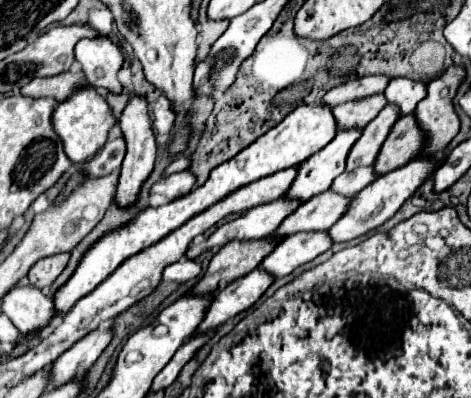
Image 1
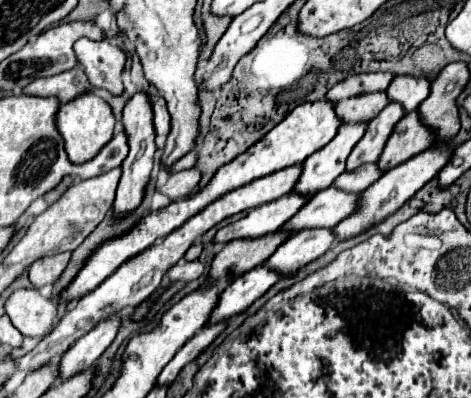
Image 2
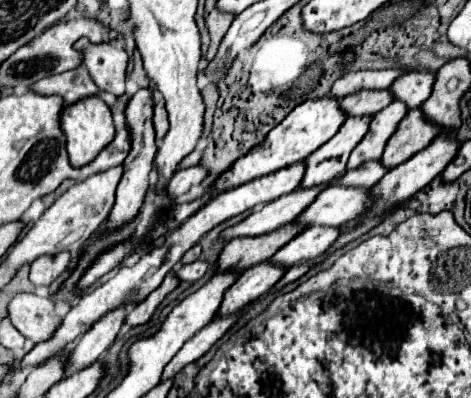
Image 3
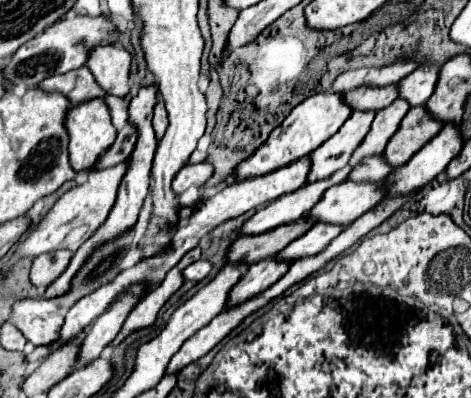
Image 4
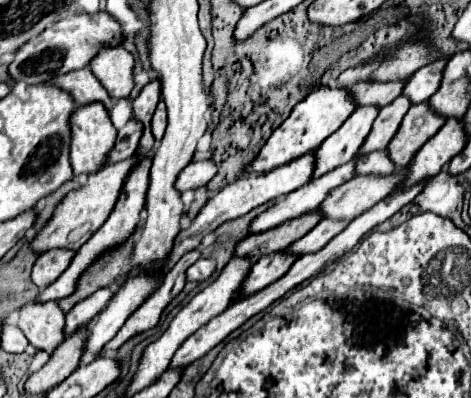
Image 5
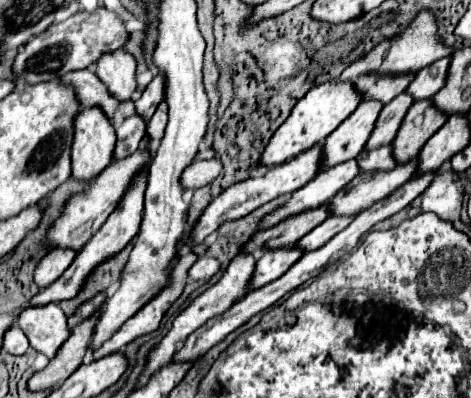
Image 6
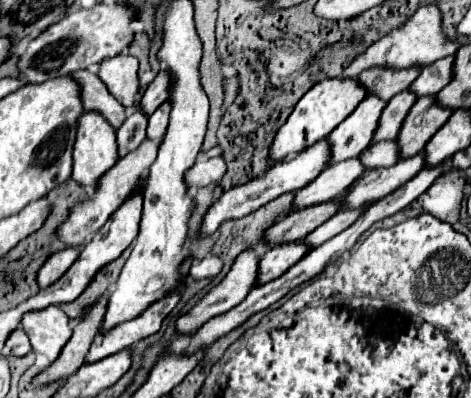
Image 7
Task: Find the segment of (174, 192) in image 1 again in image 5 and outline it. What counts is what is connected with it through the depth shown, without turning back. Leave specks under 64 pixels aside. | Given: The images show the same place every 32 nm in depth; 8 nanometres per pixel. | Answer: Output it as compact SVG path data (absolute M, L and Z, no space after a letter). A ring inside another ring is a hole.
M212 160L192 162L180 172L180 176L176 180L176 188L180 188L180 192L184 192L184 190L190 190L190 188L206 186L216 176L216 172L218 172L218 166Z

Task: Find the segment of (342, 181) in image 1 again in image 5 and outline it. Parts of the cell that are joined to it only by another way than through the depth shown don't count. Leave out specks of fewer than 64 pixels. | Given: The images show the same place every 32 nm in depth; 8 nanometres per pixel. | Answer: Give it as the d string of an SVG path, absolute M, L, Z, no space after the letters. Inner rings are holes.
M388 148L378 150L378 152L370 152L370 154L362 154L356 160L356 174L380 174L384 176L384 172L392 172L394 162L388 156Z

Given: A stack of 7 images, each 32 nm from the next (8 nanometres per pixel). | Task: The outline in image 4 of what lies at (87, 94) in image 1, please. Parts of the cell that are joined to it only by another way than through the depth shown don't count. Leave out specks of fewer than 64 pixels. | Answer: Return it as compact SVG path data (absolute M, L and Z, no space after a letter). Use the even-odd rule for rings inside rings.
M102 100L74 106L68 112L70 164L74 172L84 172L96 166L98 158L114 144L116 128L112 126L108 106Z

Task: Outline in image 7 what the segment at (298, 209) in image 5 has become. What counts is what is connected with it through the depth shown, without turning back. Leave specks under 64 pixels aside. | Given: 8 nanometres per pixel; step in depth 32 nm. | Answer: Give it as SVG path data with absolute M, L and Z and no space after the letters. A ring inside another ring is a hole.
M348 158L338 164L330 164L314 182L296 192L294 208L306 208L340 196L354 184L354 180L362 176L362 172L364 164L360 162L360 158Z

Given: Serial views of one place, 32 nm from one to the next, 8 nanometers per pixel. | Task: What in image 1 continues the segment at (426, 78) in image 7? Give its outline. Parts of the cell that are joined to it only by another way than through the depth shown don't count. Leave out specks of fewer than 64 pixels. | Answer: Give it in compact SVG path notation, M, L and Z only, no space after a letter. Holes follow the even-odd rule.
M392 78L384 90L386 100L400 108L400 114L412 114L418 102L426 96L426 82L416 82L410 78Z

